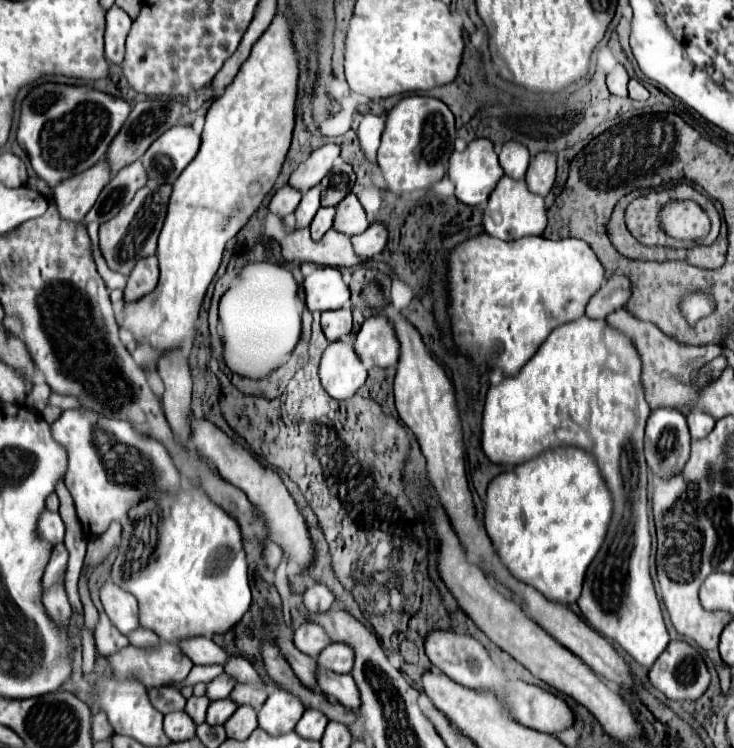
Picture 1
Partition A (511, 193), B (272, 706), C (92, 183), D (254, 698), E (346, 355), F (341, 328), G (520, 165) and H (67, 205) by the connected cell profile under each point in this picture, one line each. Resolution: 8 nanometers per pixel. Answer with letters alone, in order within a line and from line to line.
A
B
C H
D
E
F
G

